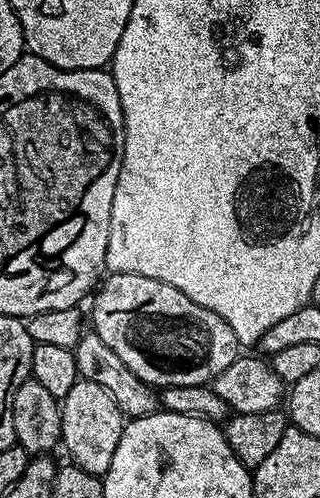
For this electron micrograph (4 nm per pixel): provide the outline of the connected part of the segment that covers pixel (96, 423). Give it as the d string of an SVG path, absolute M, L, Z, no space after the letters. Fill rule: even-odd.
M78 378L75 386L67 390L60 406L61 444L69 451L68 459L92 476L104 477L111 466L111 454L115 454L115 446L119 446L121 432L127 423L119 406L115 406L115 398L111 398L103 386L95 386L95 382Z

